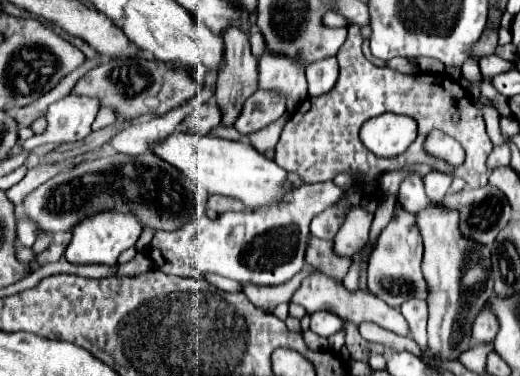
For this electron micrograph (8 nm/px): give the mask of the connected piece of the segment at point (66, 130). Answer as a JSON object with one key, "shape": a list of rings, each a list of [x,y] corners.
{"shape":[[[69,93],[61,101],[55,101],[47,109],[49,127],[43,135],[35,135],[25,141],[25,145],[43,145],[43,143],[71,143],[87,137],[91,125],[99,111],[101,103],[97,97],[81,97]]]}

